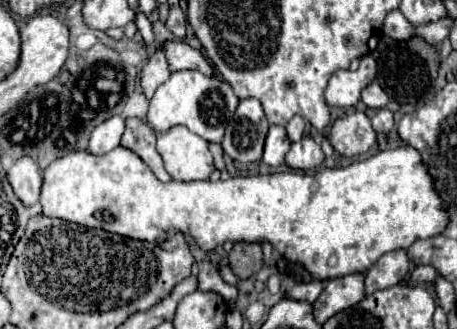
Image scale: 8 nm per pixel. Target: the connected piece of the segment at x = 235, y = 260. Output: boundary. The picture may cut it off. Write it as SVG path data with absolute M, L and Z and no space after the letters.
M238 241L238 243L234 243L234 247L228 255L228 261L230 261L232 271L240 279L248 279L250 275L258 273L262 267L262 247L260 247L260 243Z

